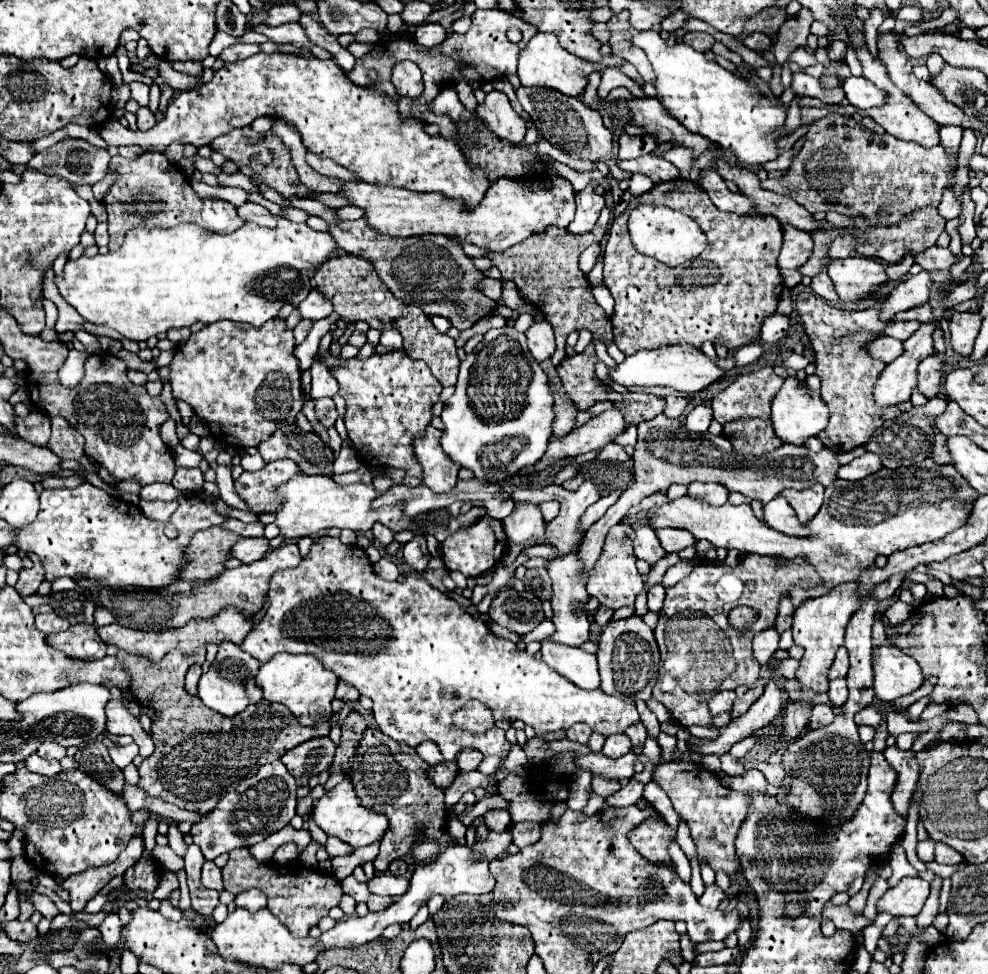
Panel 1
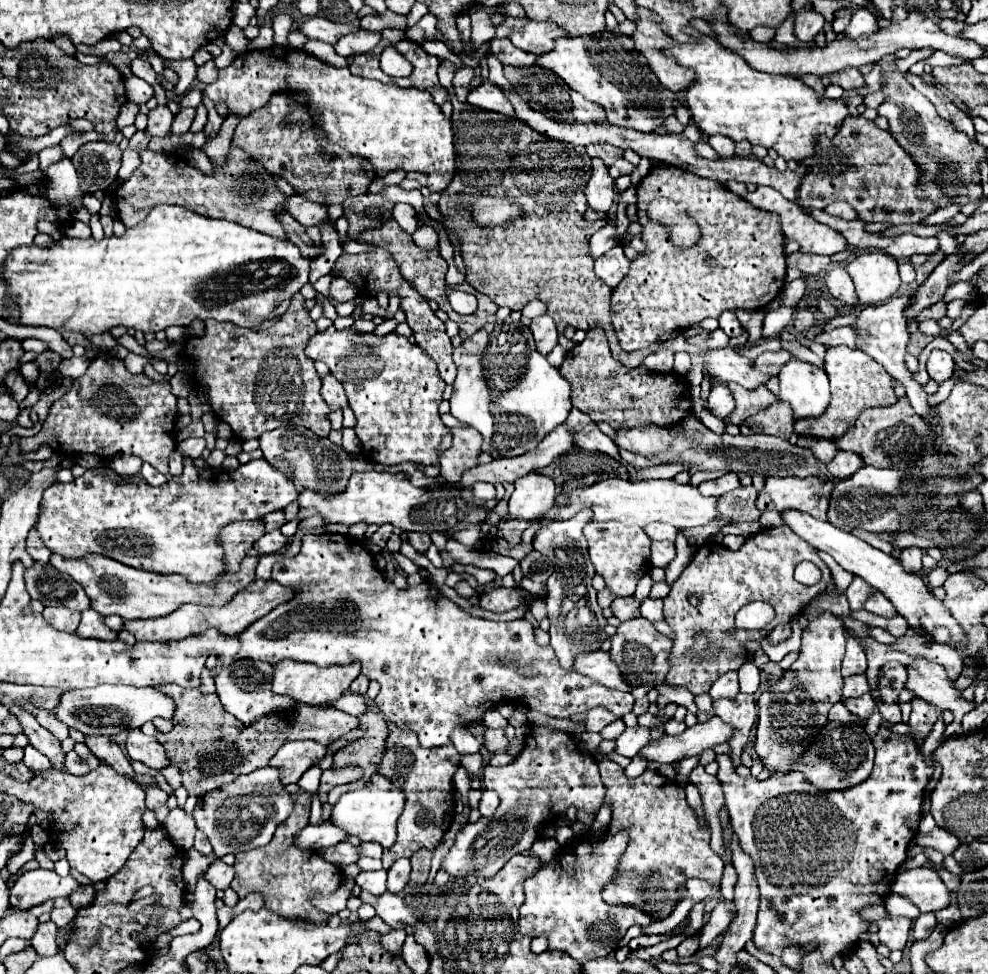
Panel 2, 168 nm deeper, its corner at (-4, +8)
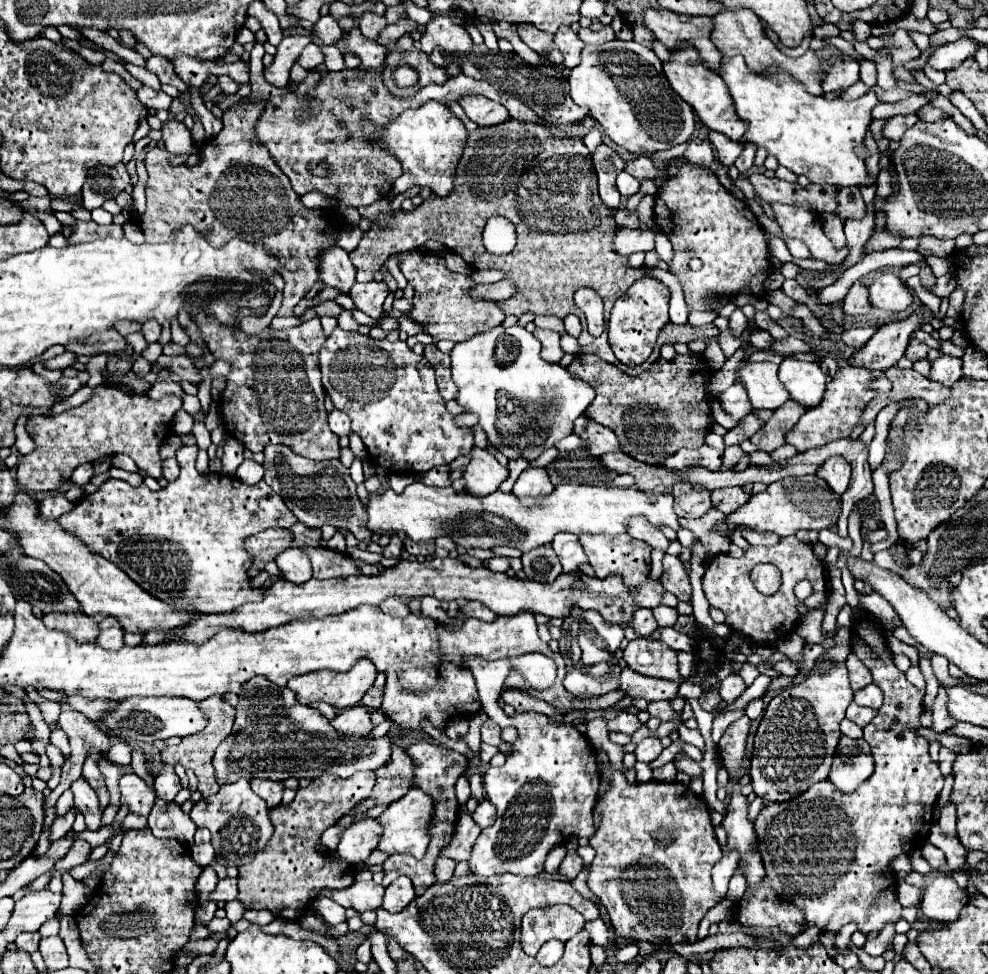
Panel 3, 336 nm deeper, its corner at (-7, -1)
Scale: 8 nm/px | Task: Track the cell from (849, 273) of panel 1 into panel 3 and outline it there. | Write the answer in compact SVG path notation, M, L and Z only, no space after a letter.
M881 271L875 283L869 287L869 301L873 307L897 313L905 311L913 303L913 293L895 273Z

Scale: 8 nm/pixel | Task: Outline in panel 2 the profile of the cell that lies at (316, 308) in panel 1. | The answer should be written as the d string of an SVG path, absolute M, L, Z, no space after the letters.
M332 278L332 284L330 284L330 298L336 300L336 302L348 302L348 300L354 300L358 294L356 290L352 290L352 286L348 286L348 282L344 282L344 278Z

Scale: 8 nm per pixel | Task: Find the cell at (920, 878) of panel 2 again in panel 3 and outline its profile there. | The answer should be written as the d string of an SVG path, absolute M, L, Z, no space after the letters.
M941 875L927 885L919 907L929 921L953 923L965 903L969 903L969 891L961 889L953 877Z

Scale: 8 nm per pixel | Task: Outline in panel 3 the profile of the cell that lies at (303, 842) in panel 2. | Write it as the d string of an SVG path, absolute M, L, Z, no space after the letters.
M377 819L357 821L351 827L347 827L335 853L353 865L365 863L371 851L377 849L381 835L383 835L383 827Z

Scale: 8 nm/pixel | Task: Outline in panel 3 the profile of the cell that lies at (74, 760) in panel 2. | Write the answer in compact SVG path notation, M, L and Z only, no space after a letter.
M97 749L89 751L89 755L87 755L85 763L83 763L83 775L85 775L87 783L93 787L93 790L97 794L99 803L101 803L101 810L104 810L109 805L109 791L107 791L107 785L105 785L105 777L99 771L99 765L97 765L101 757L103 757L103 753L97 751Z

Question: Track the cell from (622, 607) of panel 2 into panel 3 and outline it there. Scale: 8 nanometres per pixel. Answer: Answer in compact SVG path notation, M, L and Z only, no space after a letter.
M643 609L643 611L635 611L633 627L635 627L635 633L639 633L643 637L649 637L659 625L657 625L651 609Z

